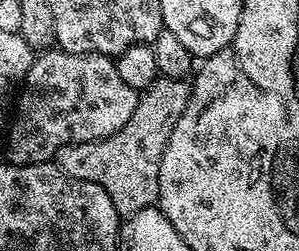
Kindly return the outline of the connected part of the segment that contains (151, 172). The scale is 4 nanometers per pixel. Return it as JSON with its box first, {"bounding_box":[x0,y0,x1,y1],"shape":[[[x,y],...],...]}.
{"bounding_box":[56,77,191,216],"shape":[[[158,77],[147,90],[139,93],[136,112],[132,112],[132,120],[120,132],[84,144],[62,146],[56,155],[57,166],[76,180],[88,180],[104,188],[120,216],[151,209],[158,200],[160,160],[172,128],[188,104],[190,88],[191,83],[181,78]]]}

